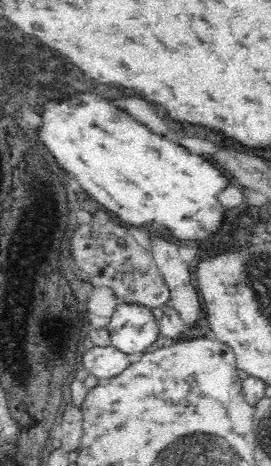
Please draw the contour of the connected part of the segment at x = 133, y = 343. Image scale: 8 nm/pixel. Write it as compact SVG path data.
M120 304L110 317L111 344L130 357L143 353L160 335L148 308Z

